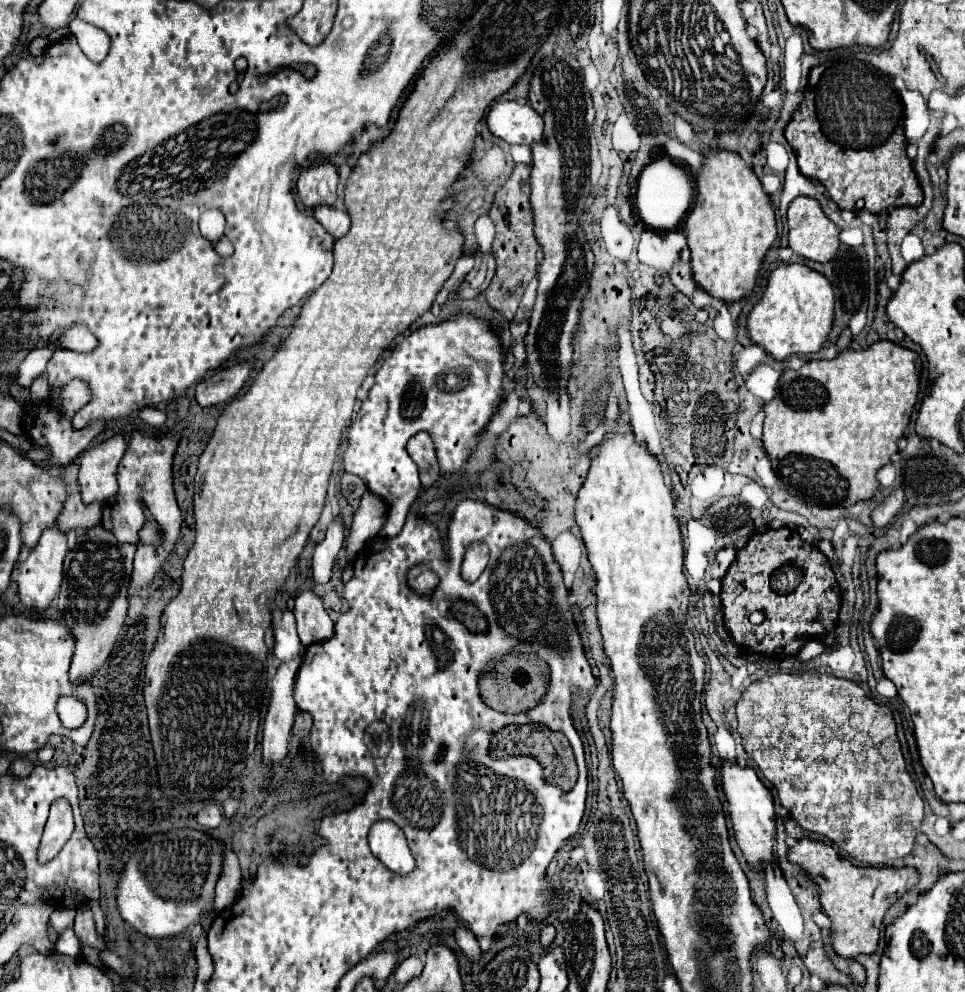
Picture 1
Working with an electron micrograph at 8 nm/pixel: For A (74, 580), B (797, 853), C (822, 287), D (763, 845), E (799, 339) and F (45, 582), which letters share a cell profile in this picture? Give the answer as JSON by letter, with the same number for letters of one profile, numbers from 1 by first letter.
{"A":1,"B":2,"C":3,"D":4,"E":3,"F":5}

